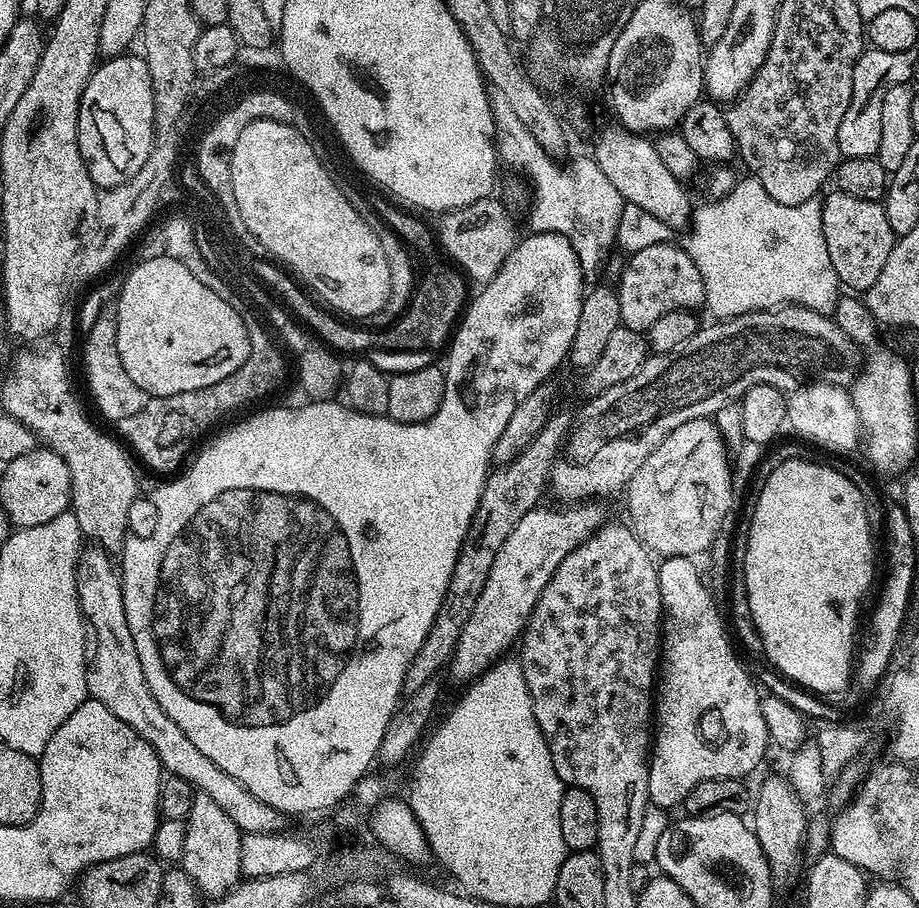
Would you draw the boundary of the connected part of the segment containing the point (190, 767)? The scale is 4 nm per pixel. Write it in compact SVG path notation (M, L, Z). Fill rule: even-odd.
M99 546L85 547L76 563L76 581L80 609L94 641L86 670L89 697L102 702L102 706L106 706L110 714L122 718L122 722L126 722L130 730L146 738L146 742L150 742L154 754L160 759L161 769L167 775L186 778L193 789L214 798L214 802L218 802L218 806L222 806L222 810L226 810L226 814L234 818L241 833L270 834L285 831L284 813L254 798L254 794L250 794L250 790L246 790L246 786L242 786L238 778L230 778L226 770L214 766L214 762L210 762L210 758L206 758L206 754L202 754L202 750L198 750L198 746L194 746L194 742L190 742L190 738L182 734L178 722L174 722L174 718L170 718L170 714L166 714L166 710L158 706L158 698L154 698L146 682L146 674L142 674L138 646L134 646L134 638L126 622L126 606L117 561Z

